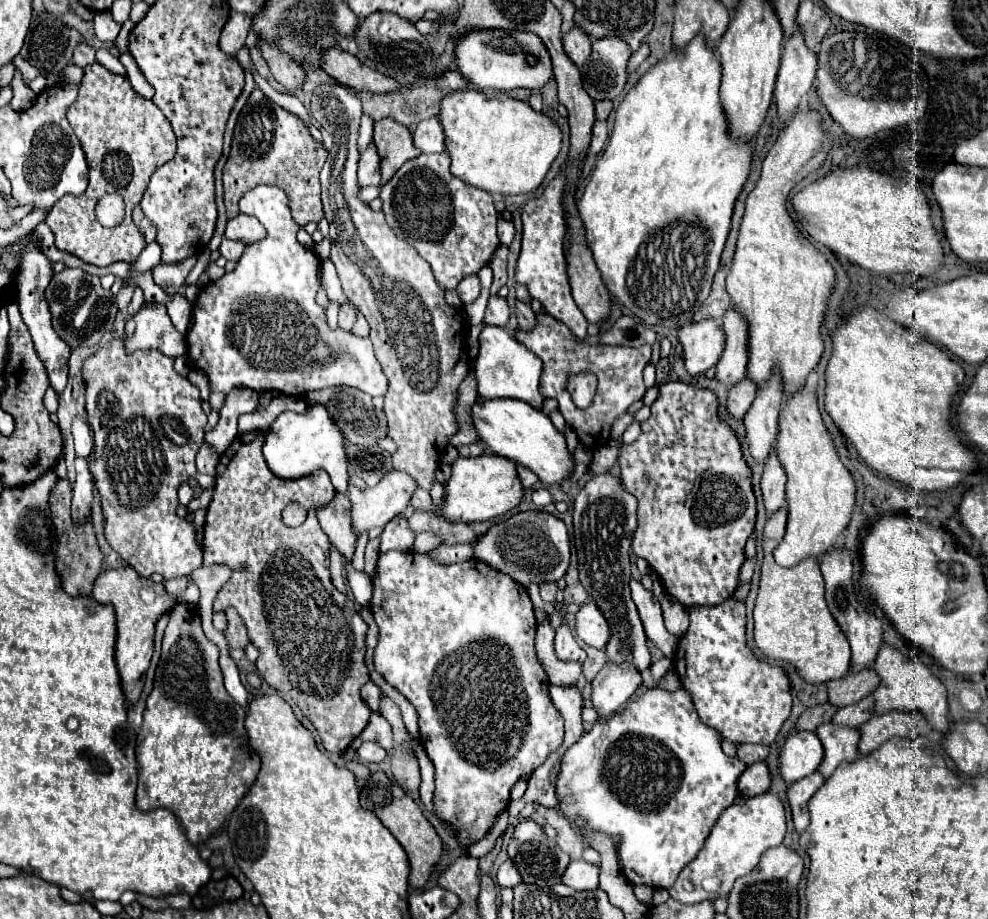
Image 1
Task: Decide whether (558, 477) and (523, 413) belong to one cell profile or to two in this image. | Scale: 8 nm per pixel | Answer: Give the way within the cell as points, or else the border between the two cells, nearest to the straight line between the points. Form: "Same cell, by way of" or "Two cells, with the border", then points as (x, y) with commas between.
Same cell, by way of (539, 446)

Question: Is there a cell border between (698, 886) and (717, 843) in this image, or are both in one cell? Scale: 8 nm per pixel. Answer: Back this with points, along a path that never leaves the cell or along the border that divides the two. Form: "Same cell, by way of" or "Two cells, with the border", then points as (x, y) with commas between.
Same cell, by way of (698, 881), (710, 856)

